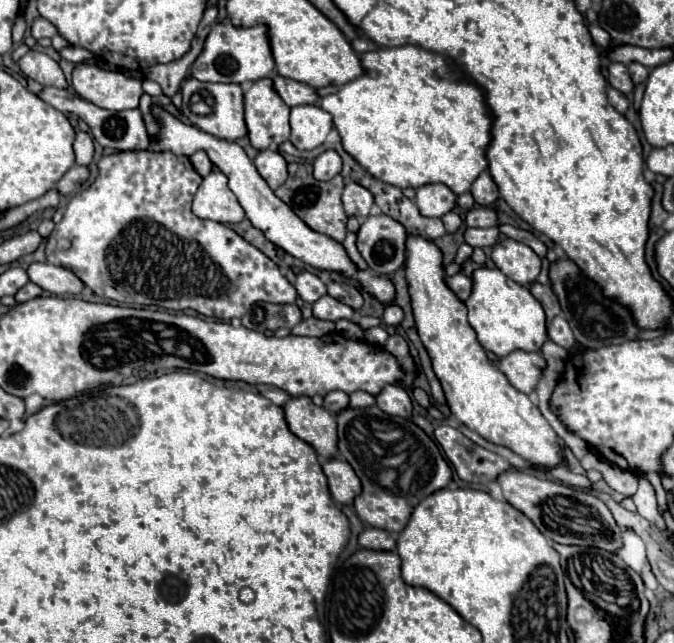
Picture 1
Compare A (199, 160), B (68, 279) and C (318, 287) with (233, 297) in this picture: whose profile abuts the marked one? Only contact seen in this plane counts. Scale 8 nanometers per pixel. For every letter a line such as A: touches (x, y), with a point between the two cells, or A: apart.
A: touches (193, 168)
B: touches (70, 270)
C: touches (295, 290)

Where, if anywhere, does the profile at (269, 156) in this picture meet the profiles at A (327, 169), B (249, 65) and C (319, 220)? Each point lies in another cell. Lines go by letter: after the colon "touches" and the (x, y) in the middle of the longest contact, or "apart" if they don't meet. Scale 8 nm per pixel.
A: apart
B: apart
C: touches (286, 179)

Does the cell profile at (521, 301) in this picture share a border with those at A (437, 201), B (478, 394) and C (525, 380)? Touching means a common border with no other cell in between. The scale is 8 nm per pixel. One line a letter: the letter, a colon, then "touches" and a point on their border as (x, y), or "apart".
A: apart
B: touches (473, 328)
C: touches (519, 349)

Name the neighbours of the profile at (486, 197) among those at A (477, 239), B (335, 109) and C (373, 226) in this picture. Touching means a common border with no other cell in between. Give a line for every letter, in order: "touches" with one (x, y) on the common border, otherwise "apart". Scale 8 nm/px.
A: apart
B: touches (475, 179)
C: apart

